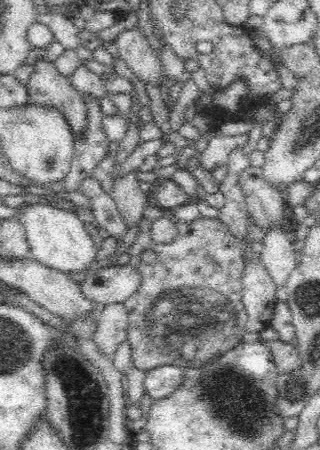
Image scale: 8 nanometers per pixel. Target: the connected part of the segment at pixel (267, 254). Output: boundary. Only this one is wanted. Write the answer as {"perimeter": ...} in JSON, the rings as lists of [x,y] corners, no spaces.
{"perimeter":[[[272,229],[272,233],[266,235],[262,245],[262,265],[266,267],[268,275],[272,275],[272,281],[276,287],[286,287],[288,277],[298,267],[298,261],[302,259],[302,253],[296,253],[294,243],[288,241],[286,229]]]}

